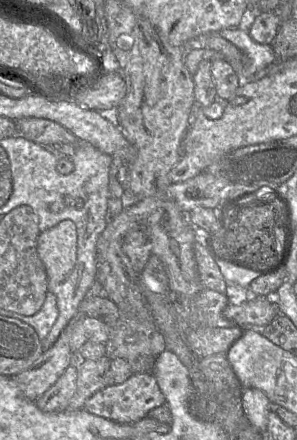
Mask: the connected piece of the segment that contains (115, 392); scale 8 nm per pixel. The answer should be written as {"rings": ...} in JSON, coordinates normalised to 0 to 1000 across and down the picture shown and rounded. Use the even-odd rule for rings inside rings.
{"rings":[[[475,848],[448,850],[407,873],[364,877],[323,891],[290,911],[283,930],[391,961],[444,964],[488,950],[512,930],[556,916],[556,902],[515,850]]]}

